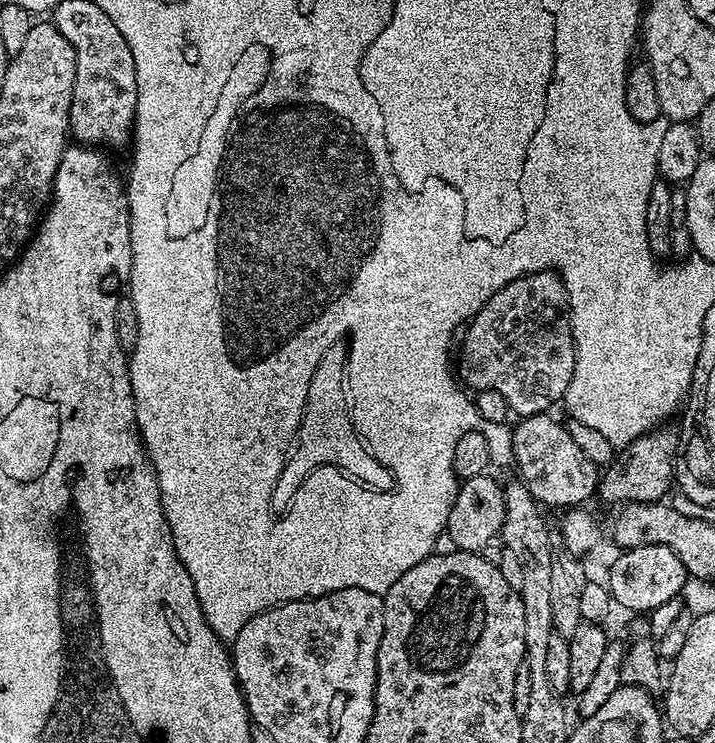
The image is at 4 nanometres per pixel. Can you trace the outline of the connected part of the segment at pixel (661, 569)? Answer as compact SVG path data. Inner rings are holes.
M638 546L619 553L620 557L608 572L606 587L613 601L628 614L651 614L662 602L670 602L681 595L684 583L690 580L688 567L670 550L670 546Z

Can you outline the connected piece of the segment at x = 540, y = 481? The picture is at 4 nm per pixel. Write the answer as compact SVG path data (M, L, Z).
M552 414L525 416L519 423L512 428L514 468L520 471L519 479L530 490L533 501L541 506L549 504L552 508L560 508L559 510L587 505L587 500L597 495L602 476L596 464L582 454L581 447L571 438L567 427L563 423L559 424Z

